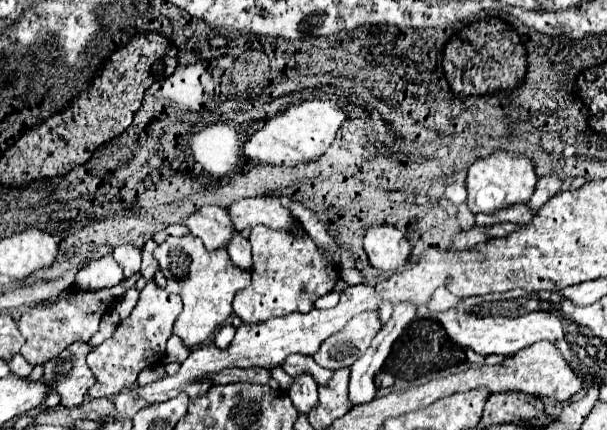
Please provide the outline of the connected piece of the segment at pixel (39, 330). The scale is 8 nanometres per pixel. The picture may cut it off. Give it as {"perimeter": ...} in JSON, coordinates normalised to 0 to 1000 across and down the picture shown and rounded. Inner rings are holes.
{"perimeter":[[[227,635],[214,649],[208,649],[201,663],[185,667],[185,672],[161,672],[161,677],[142,677],[132,667],[119,667],[119,677],[86,705],[59,705],[59,714],[46,714],[40,719],[36,737],[30,742],[30,765],[43,788],[43,802],[36,807],[36,830],[49,844],[49,849],[69,849],[82,835],[89,835],[92,826],[99,826],[112,802],[125,798],[125,793],[148,793],[148,784],[161,770],[161,751],[168,742],[168,733],[181,719],[181,709],[188,709],[188,700],[214,667],[221,667],[221,653],[227,649]]]}

